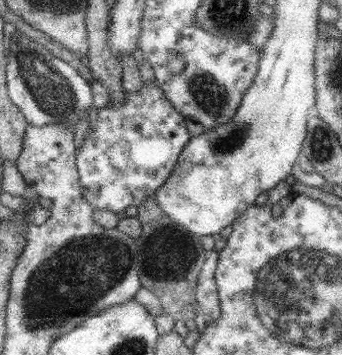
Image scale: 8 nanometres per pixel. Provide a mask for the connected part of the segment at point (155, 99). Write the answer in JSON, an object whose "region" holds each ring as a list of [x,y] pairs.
{"region":[[[145,82],[143,89],[128,91],[127,103],[121,106],[109,103],[106,107],[96,109],[91,114],[91,125],[78,154],[81,182],[89,202],[96,209],[102,208],[117,213],[127,210],[129,206],[140,208],[151,197],[155,197],[157,190],[168,180],[172,170],[176,169],[185,145],[192,138],[185,120],[185,115],[168,101],[164,90],[161,90],[157,83]]]}

